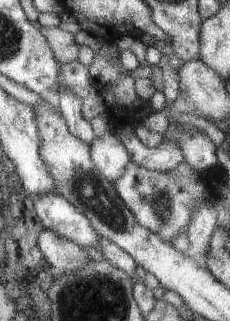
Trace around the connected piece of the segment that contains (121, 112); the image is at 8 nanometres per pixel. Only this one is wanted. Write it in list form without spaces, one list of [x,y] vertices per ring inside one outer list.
[[[77,60],[70,64],[60,66],[59,84],[68,93],[78,95],[82,99],[83,117],[90,120],[96,116],[102,115],[111,127],[113,125],[126,126],[127,123],[134,124],[134,130],[141,123],[142,118],[136,118],[136,101],[140,98],[137,93],[136,81],[134,77],[126,76],[119,82],[113,84],[100,84],[98,81],[92,79],[90,71],[83,64]]]

